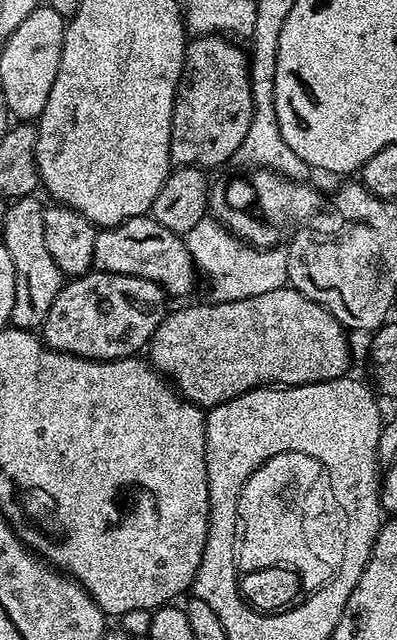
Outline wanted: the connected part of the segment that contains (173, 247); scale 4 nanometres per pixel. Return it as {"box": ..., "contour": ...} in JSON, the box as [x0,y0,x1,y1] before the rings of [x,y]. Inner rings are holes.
{"box":[93,214,198,296],"contour":[[[151,214],[139,215],[122,221],[117,227],[97,230],[94,241],[93,268],[106,273],[122,273],[154,281],[169,296],[188,295],[198,283],[198,268],[190,257],[181,236],[175,235],[166,225],[158,225]]]}

